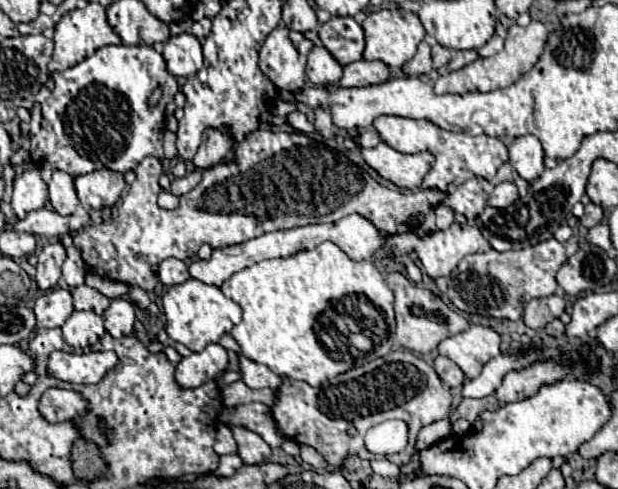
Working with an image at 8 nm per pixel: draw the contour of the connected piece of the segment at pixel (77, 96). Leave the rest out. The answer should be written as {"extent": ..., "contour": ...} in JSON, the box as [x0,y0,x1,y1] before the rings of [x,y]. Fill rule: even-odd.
{"extent":[31,46,177,176],"contour":[[[103,46],[91,58],[85,58],[73,68],[51,74],[55,88],[47,102],[41,106],[43,122],[41,132],[31,140],[31,158],[35,166],[55,168],[67,174],[81,176],[93,172],[93,154],[95,158],[109,170],[127,172],[135,170],[137,164],[147,158],[163,158],[163,130],[165,130],[165,104],[173,100],[177,88],[175,76],[171,76],[165,68],[165,60],[151,46]],[[155,88],[163,90],[163,96],[155,108],[149,108],[149,96]]]}

